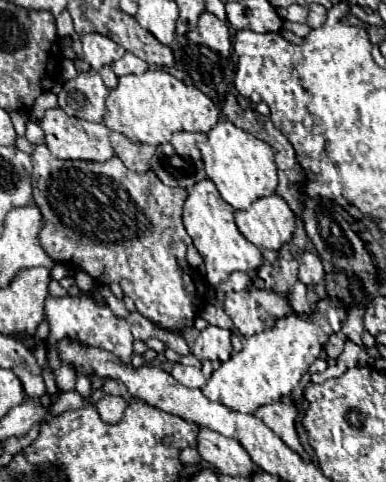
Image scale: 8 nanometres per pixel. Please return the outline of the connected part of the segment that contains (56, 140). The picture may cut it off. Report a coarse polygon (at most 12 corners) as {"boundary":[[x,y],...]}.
{"boundary":[[47,109],[45,143],[59,159],[115,155],[103,123]]}

